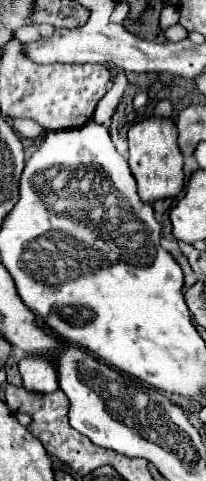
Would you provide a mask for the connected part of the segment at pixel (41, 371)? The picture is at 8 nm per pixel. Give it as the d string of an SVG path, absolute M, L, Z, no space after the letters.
M26 355L18 367L20 367L20 375L22 375L22 387L26 387L28 391L46 395L46 393L54 393L58 389L56 371L50 361L38 359L38 357L34 359L32 355Z

